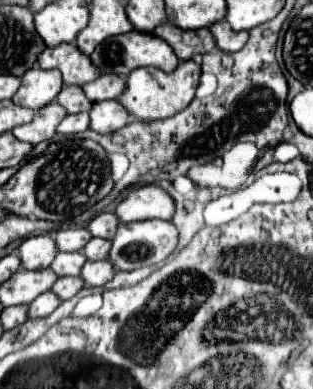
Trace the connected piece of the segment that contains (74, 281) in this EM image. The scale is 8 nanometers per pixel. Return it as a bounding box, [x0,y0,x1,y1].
[52,276,84,300]

